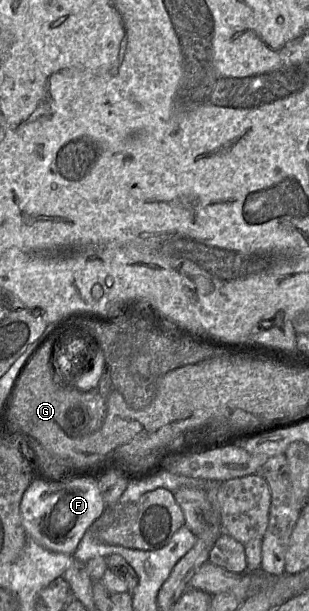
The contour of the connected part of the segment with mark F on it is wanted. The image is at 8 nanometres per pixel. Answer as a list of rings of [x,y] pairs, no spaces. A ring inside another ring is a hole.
[[[74,479],[65,483],[48,483],[34,480],[25,490],[21,503],[21,523],[27,535],[27,541],[32,540],[43,548],[58,553],[73,556],[85,532],[103,514],[106,505],[103,501],[98,481],[92,479]]]

